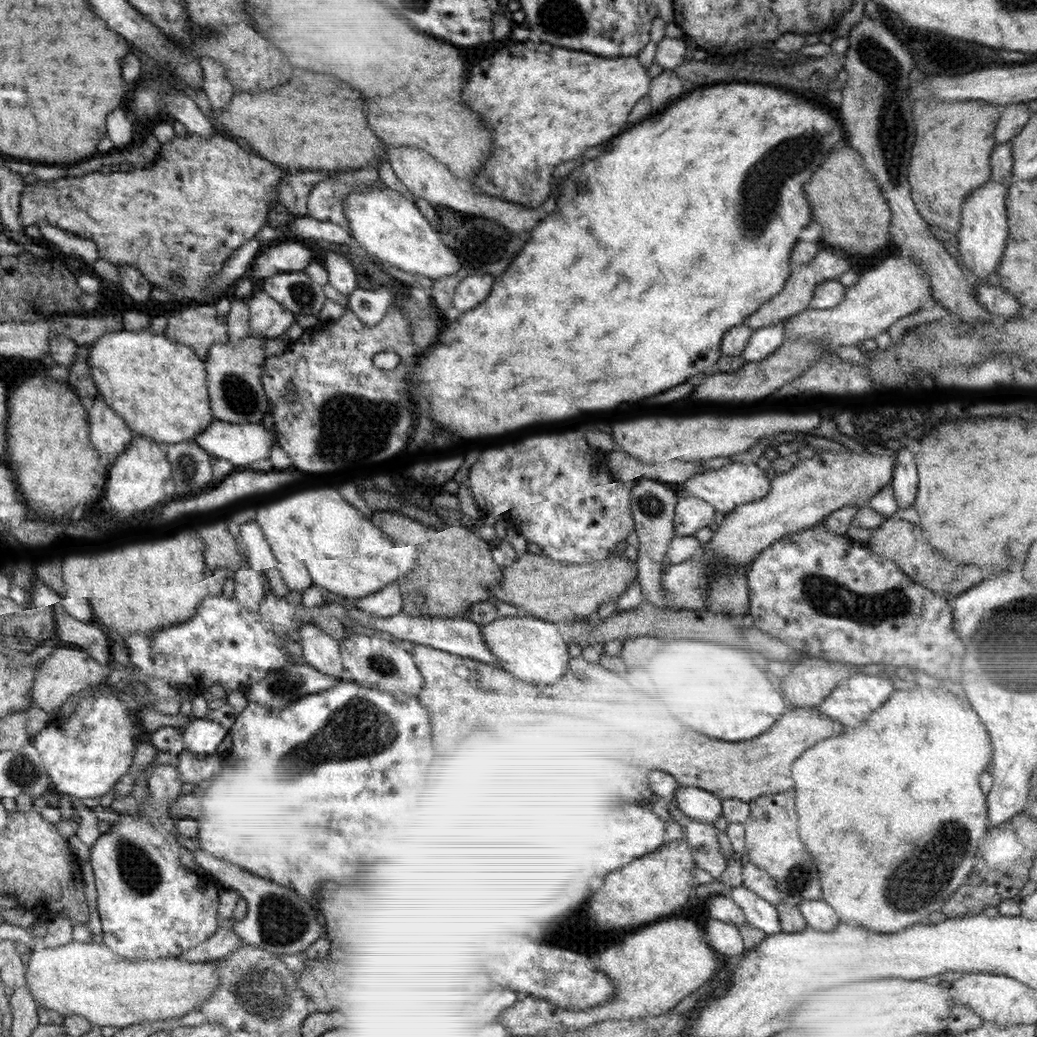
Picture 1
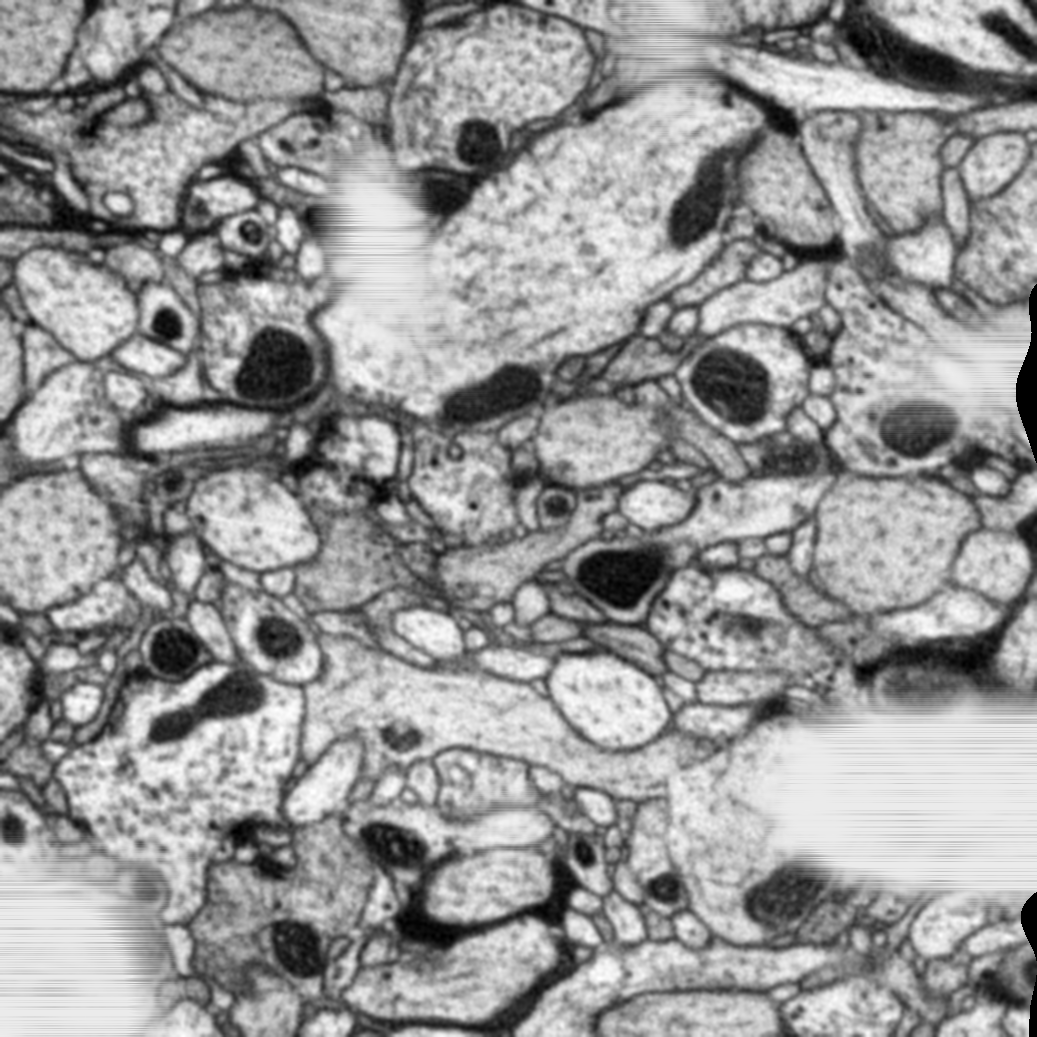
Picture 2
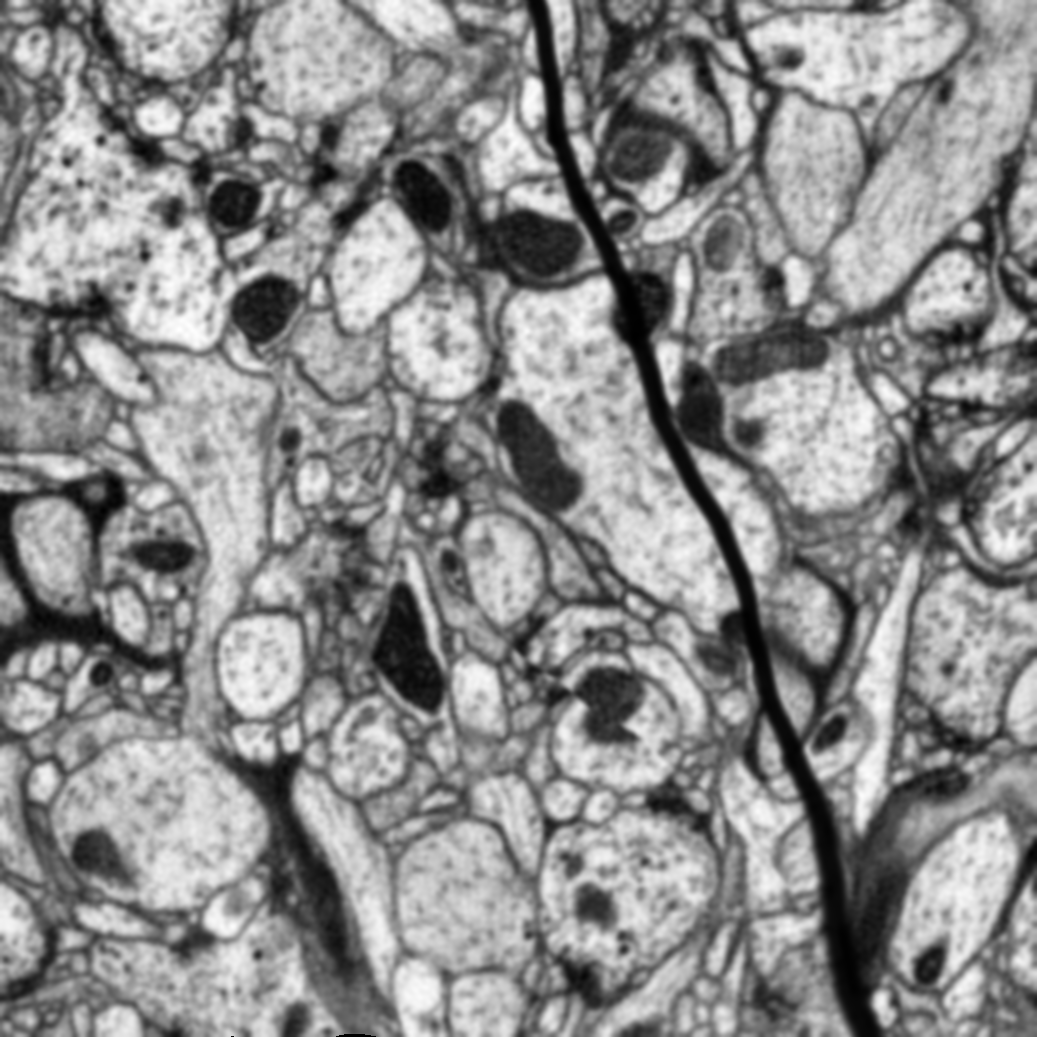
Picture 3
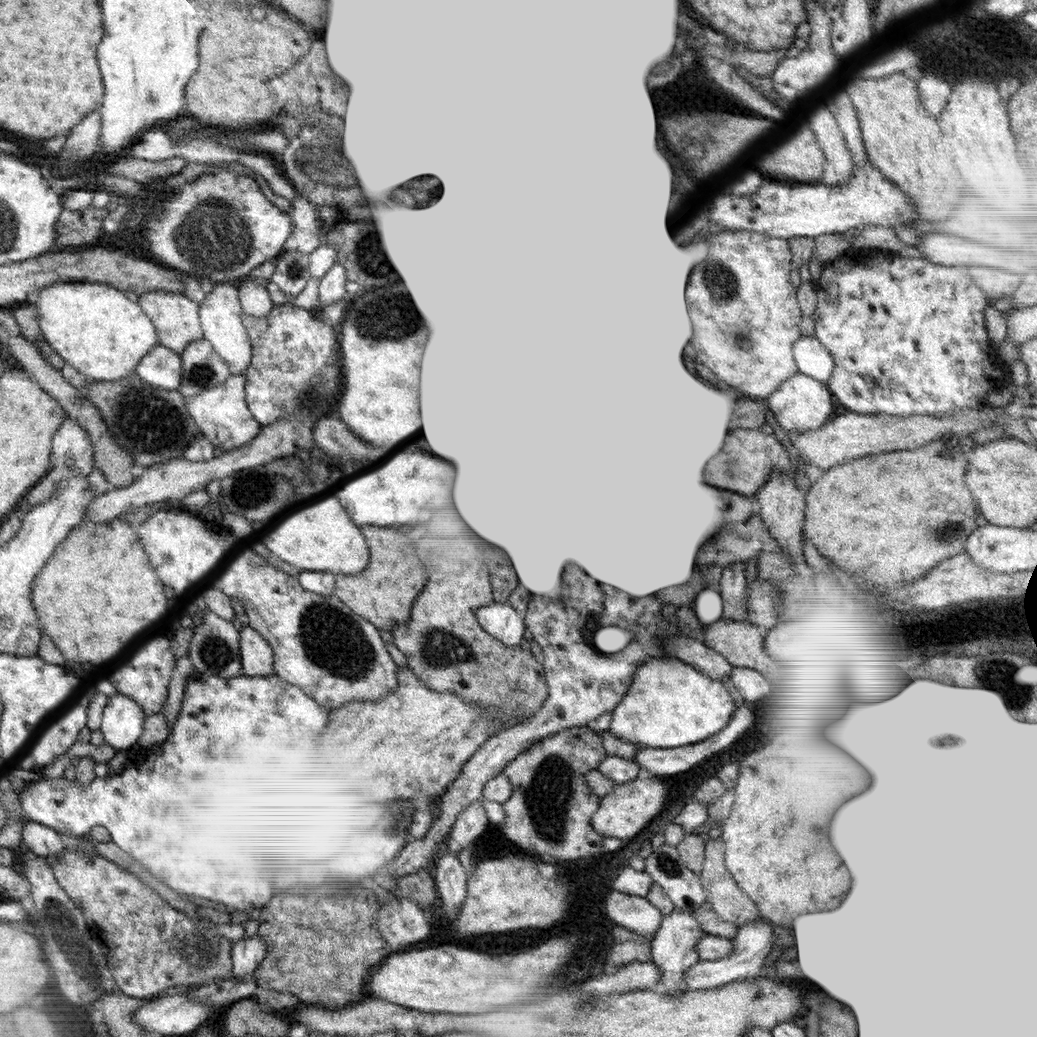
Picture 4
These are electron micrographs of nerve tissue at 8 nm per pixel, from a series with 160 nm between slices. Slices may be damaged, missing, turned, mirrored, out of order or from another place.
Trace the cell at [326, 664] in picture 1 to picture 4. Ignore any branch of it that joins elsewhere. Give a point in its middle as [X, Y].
[257, 654]

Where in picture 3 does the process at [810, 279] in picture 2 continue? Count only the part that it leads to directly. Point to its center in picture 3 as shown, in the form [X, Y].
[654, 661]

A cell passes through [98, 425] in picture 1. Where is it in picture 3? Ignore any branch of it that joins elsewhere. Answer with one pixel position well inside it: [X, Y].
[473, 15]

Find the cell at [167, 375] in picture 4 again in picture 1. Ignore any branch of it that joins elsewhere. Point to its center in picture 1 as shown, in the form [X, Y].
[241, 443]

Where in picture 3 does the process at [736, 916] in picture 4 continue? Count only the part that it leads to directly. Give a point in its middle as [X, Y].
[78, 744]

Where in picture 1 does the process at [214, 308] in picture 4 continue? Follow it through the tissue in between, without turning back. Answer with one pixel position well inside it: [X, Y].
[266, 315]

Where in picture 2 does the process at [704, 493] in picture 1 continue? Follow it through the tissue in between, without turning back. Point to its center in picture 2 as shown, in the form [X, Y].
[651, 505]

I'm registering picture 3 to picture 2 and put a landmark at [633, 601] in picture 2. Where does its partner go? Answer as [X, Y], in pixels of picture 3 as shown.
[378, 664]

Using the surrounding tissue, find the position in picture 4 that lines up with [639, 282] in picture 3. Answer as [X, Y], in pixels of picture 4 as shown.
[354, 245]

